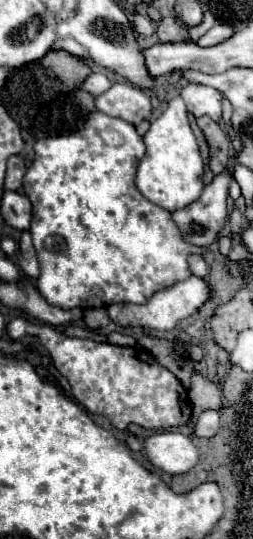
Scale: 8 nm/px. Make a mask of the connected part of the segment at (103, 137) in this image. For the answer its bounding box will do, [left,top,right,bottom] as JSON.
[23,111,205,309]

